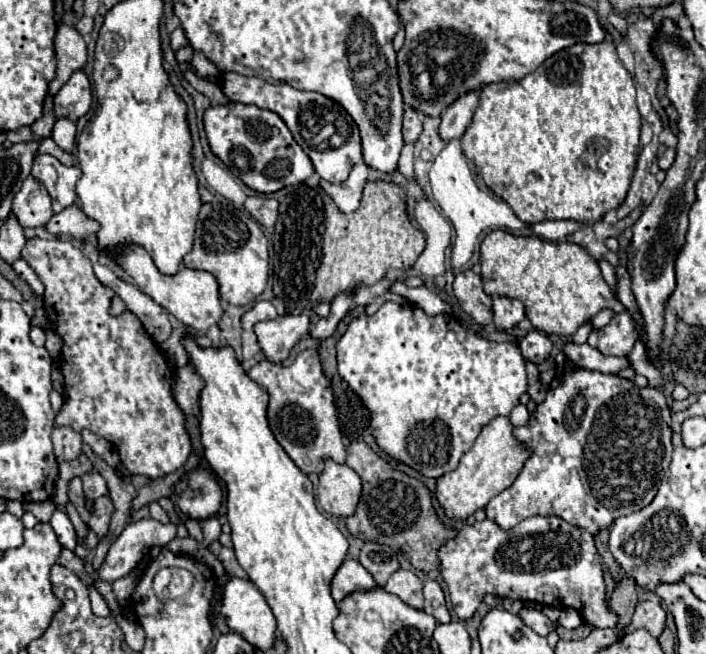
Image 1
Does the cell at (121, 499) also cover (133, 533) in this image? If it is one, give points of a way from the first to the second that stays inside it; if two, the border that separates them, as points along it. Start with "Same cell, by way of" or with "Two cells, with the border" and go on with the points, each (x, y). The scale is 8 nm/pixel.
Two cells, with the border (98, 572), (110, 546), (117, 540), (117, 537), (121, 535), (123, 529), (131, 521)

